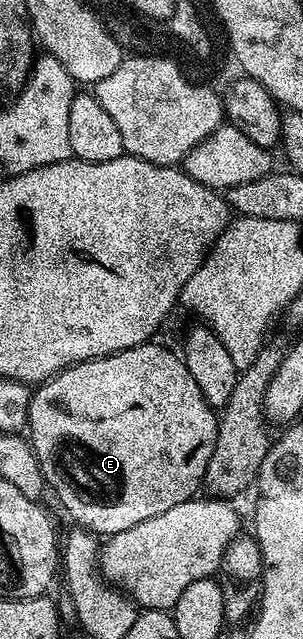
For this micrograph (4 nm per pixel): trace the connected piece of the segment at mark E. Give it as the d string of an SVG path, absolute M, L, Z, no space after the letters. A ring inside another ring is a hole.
M158 343L136 345L127 351L112 353L106 357L92 357L90 361L80 361L77 365L68 365L61 372L40 382L32 390L33 398L29 404L29 423L27 440L33 446L39 459L39 467L45 476L46 486L57 496L57 501L74 517L76 524L89 530L94 535L112 535L119 531L127 531L127 527L135 527L135 523L143 523L143 519L155 519L155 515L163 515L178 503L190 500L196 489L202 488L207 471L207 463L211 463L211 451L215 451L215 435L217 434L218 414L209 406L199 391L199 383L191 379L191 371L187 371L184 360L177 357L169 349Z

